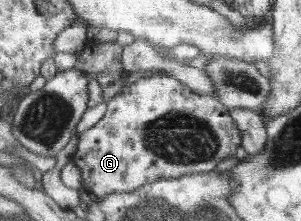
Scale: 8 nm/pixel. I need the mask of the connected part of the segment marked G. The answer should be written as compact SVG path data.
M157 72L152 76L139 79L135 83L123 86L121 92L113 96L107 102L107 110L101 120L93 127L85 130L78 136L78 150L72 155L71 161L81 168L84 190L101 198L113 193L129 193L133 189L141 188L145 185L154 183L162 178L184 177L192 174L213 172L213 169L227 157L234 157L237 149L242 148L243 133L239 129L238 123L233 119L230 109L219 99L211 95L198 94L192 87L185 82L179 81L173 75Z

